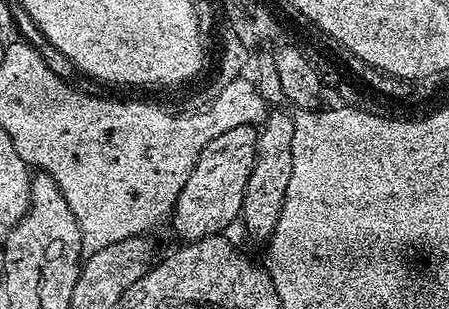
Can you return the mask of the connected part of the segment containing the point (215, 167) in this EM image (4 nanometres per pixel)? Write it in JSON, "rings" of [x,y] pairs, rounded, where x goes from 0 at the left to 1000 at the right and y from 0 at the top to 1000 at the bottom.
{"rings":[[[566,405],[510,411],[510,424],[492,424],[483,450],[465,450],[465,463],[448,489],[403,631],[390,650],[385,706],[390,702],[390,754],[408,767],[410,783],[443,780],[452,767],[494,757],[497,741],[512,735],[521,715],[535,712],[546,644],[546,605],[555,592],[555,566],[563,553],[568,492],[572,489],[577,430]]]}

